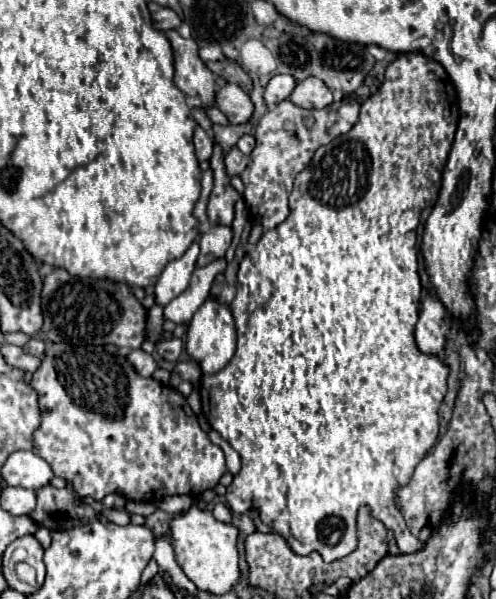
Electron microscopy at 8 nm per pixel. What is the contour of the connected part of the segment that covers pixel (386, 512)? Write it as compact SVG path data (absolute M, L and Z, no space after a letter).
M409 52L395 58L385 70L385 82L381 84L379 92L369 96L361 104L357 124L347 134L337 136L327 146L321 146L311 158L309 166L295 178L295 186L289 196L289 218L281 222L275 230L267 230L259 240L255 252L247 254L239 266L237 296L231 302L231 312L237 328L237 350L223 370L215 374L203 374L199 386L203 414L207 416L211 428L215 428L241 456L241 472L233 478L225 494L229 508L233 512L259 508L261 520L273 532L281 534L291 550L299 556L319 552L325 562L335 562L349 556L357 548L357 512L361 506L367 506L371 510L371 516L383 522L385 528L393 532L399 554L413 554L423 548L423 544L407 530L405 520L395 506L393 492L399 484L407 484L413 468L435 444L439 436L437 410L447 392L449 366L439 356L423 354L415 344L414 330L419 318L422 290L415 250L415 232L423 204L427 204L421 188L439 188L441 172L445 168L457 130L457 120L457 94L449 74L443 72L443 66L421 52Z

